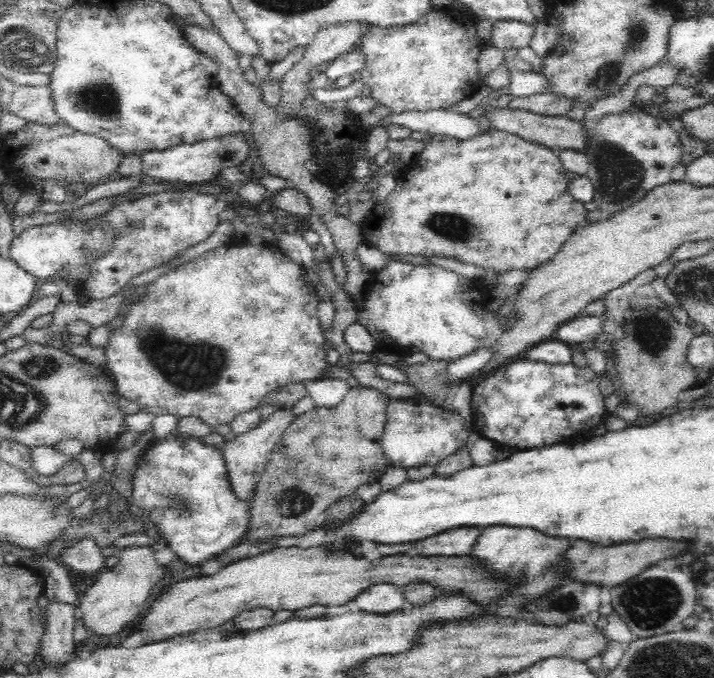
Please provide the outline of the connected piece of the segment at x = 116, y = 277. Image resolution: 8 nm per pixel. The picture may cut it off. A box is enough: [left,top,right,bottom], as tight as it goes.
[78,190,227,300]

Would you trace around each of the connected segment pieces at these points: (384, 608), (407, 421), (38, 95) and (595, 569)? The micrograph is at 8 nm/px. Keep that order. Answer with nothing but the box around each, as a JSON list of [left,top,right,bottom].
[[355,582,407,612],[381,398,470,468],[6,86,59,126],[567,539,683,588]]

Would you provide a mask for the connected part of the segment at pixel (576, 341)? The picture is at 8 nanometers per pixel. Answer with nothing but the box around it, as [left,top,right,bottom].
[558,316,602,347]

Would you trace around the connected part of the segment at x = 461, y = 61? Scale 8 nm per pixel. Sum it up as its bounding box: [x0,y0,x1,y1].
[360,12,485,115]

